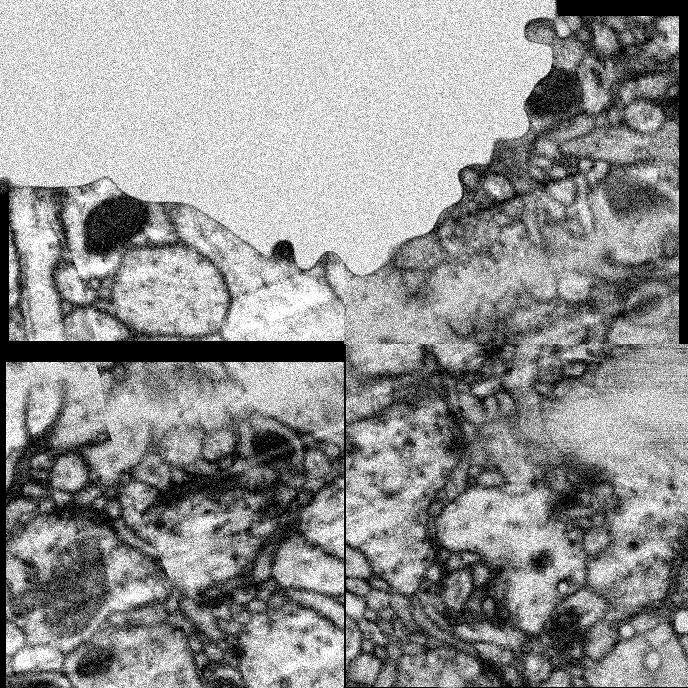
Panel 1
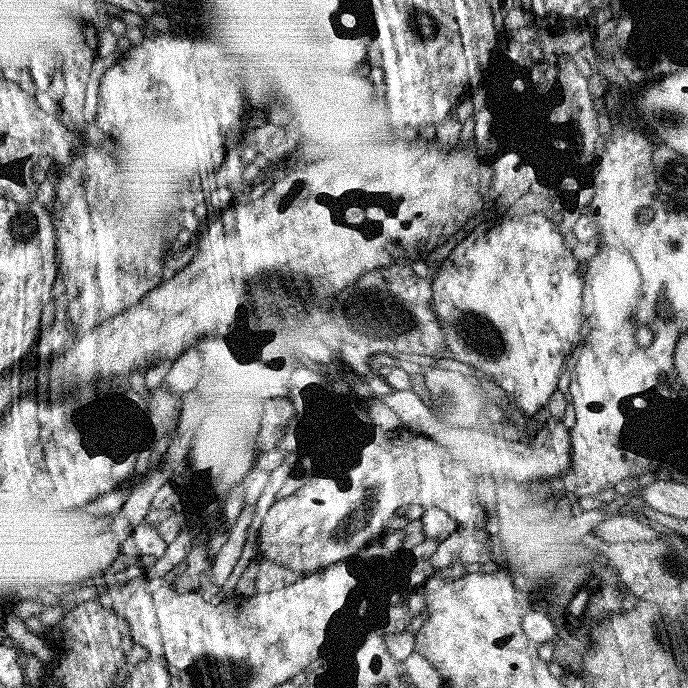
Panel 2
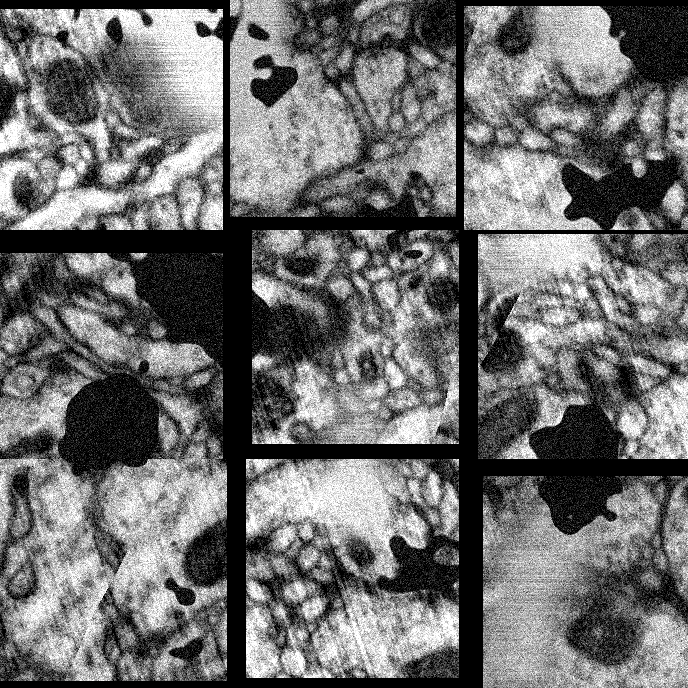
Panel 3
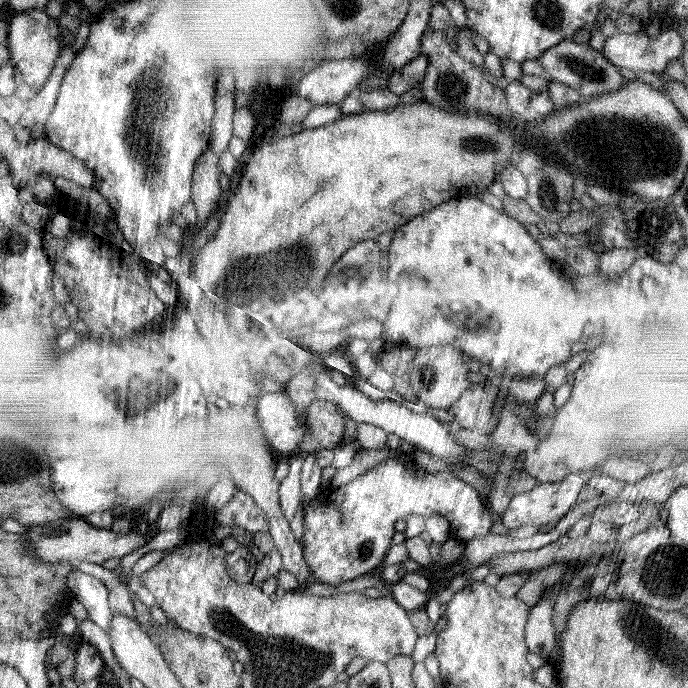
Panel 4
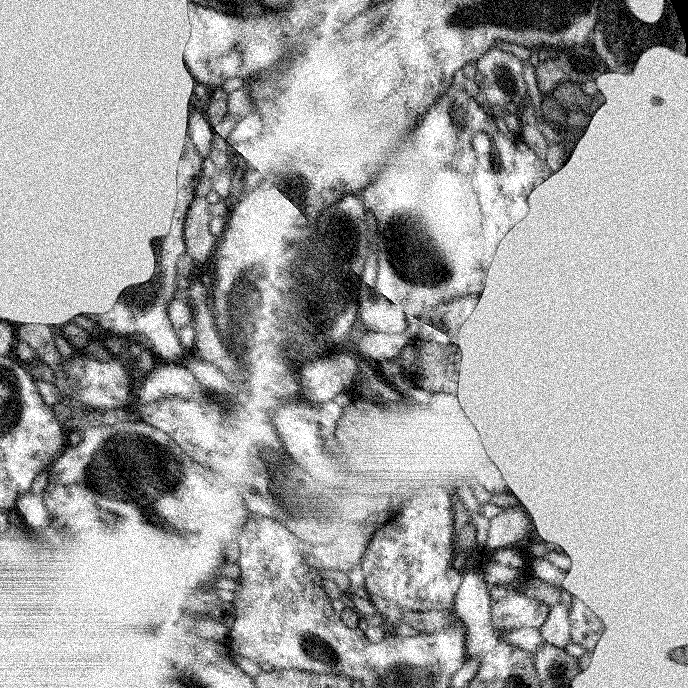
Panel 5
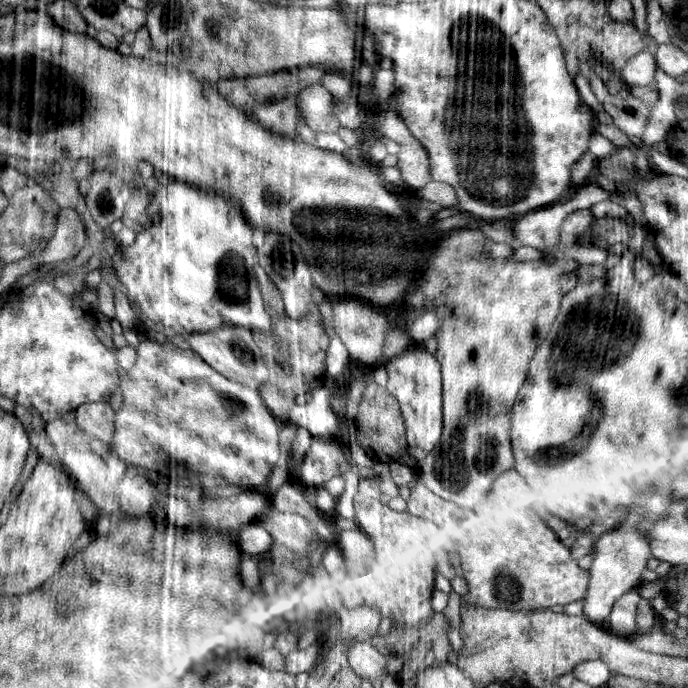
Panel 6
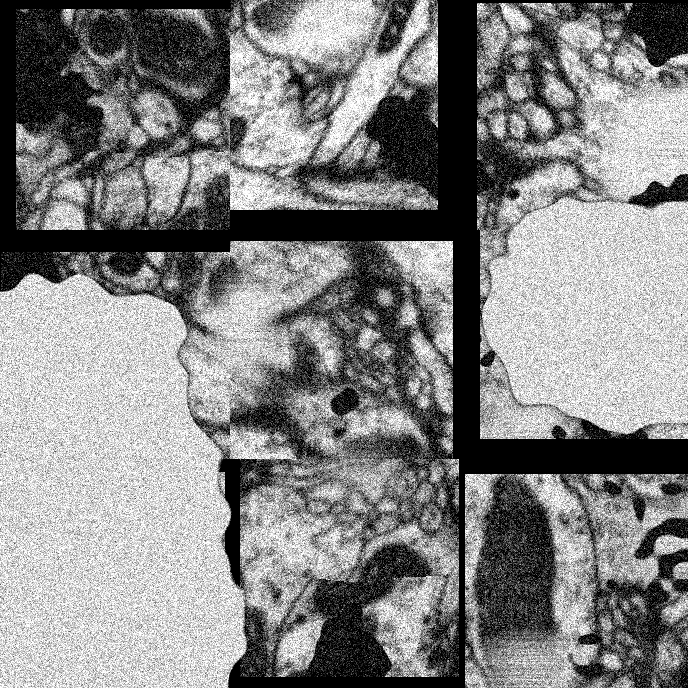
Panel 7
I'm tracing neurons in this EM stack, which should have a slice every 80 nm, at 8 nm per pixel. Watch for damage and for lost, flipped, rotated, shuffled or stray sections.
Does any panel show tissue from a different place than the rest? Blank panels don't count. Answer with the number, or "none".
1

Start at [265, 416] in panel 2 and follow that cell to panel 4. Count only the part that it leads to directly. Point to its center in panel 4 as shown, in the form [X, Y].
[325, 420]

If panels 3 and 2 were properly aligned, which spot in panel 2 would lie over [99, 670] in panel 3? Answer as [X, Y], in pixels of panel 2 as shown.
[580, 434]

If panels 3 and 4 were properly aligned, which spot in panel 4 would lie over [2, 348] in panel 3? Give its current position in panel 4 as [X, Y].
[257, 531]

